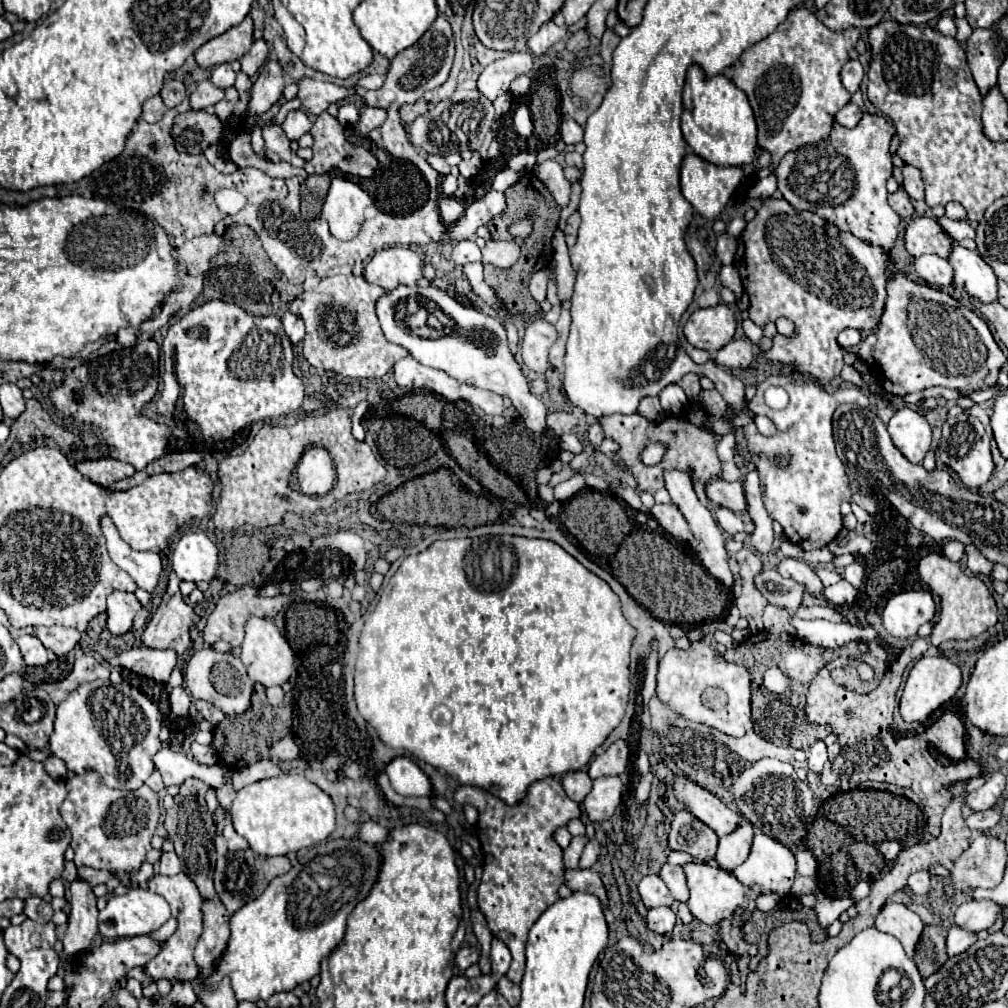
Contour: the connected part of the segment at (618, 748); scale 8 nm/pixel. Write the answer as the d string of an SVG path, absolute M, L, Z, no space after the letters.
M622 739L614 741L602 755L596 755L594 761L588 763L588 775L590 779L616 775L620 777L628 765L628 747Z

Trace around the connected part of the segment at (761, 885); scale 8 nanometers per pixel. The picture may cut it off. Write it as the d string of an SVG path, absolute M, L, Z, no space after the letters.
M754 833L754 843L750 857L734 869L740 883L760 893L788 895L794 883L796 859L788 847L766 837L764 833Z

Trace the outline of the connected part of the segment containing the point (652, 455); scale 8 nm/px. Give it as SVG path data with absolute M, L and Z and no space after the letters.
M648 445L644 451L642 451L642 461L646 465L654 465L656 461L660 461L664 455L664 447L662 445Z

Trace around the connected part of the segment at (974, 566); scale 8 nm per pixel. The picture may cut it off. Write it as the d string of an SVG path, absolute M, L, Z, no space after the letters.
M974 545L966 547L966 559L968 559L968 569L972 573L982 573L982 575L990 575L994 563L990 563L986 557L980 555L980 551Z

